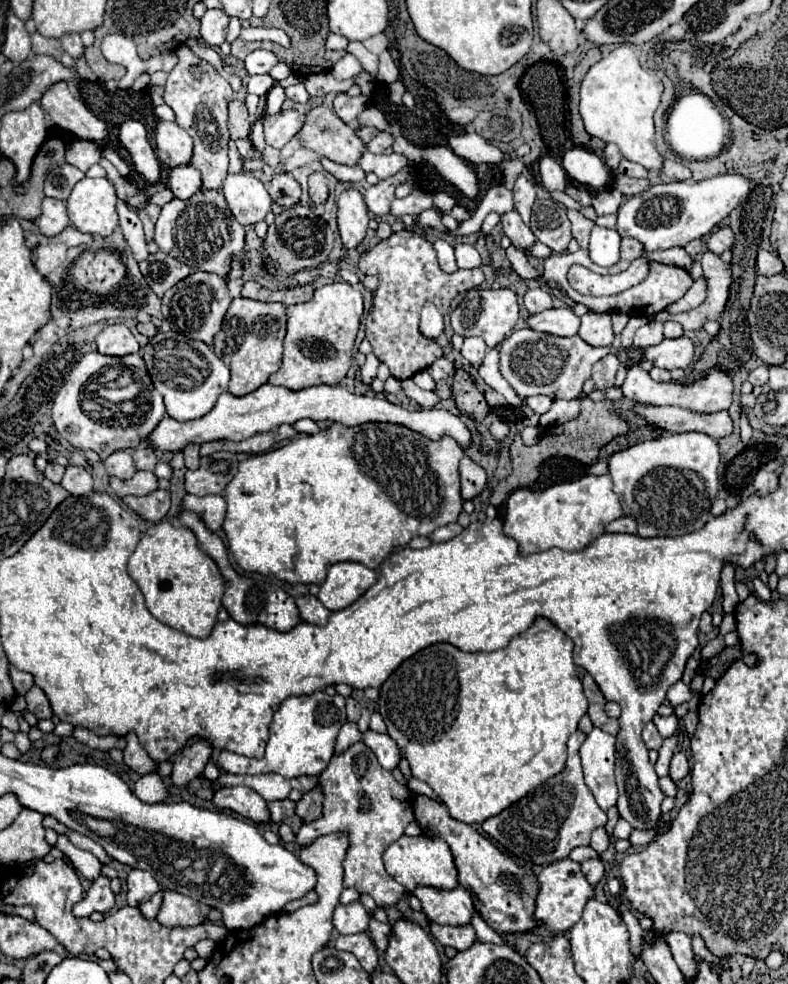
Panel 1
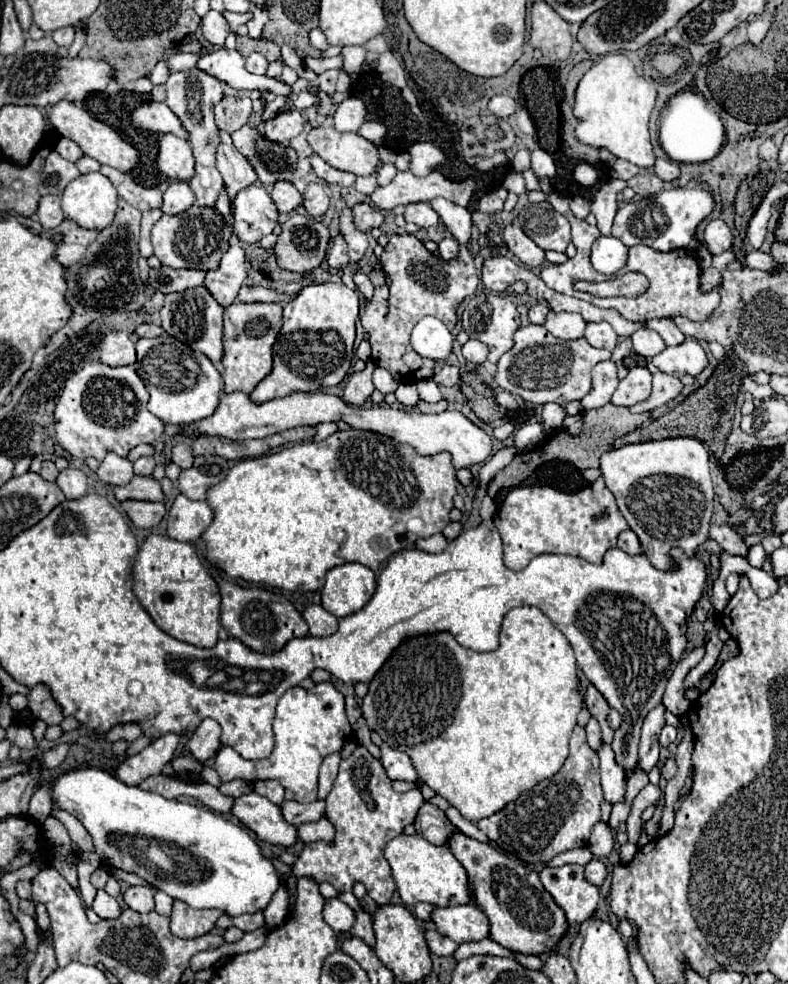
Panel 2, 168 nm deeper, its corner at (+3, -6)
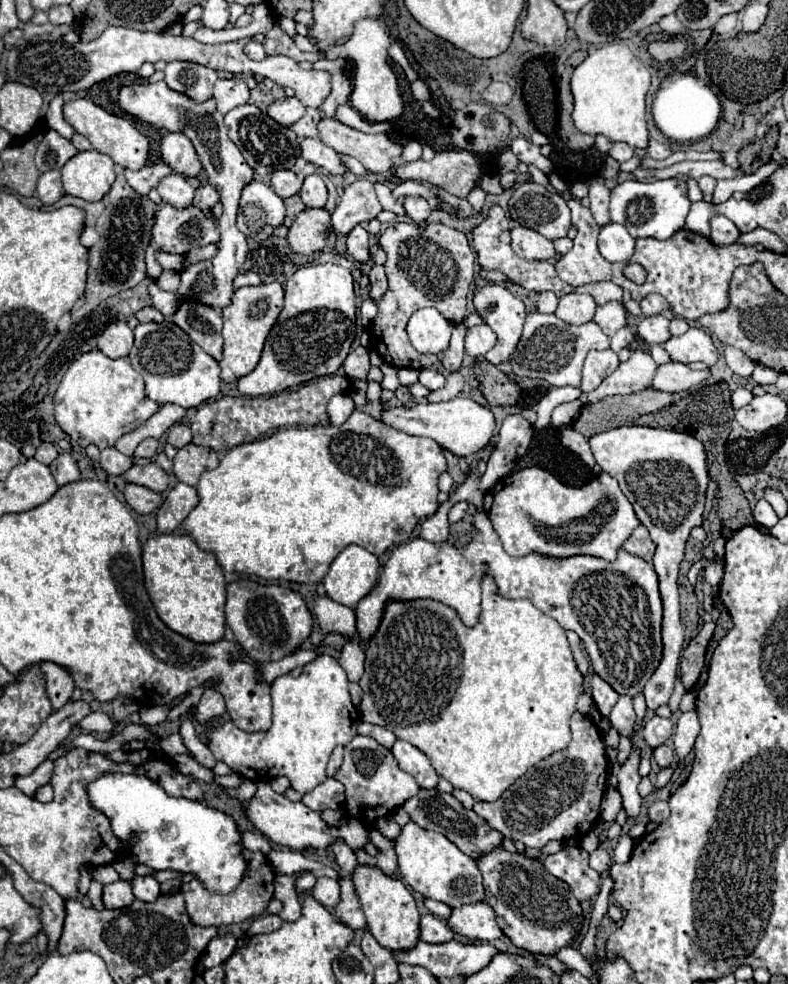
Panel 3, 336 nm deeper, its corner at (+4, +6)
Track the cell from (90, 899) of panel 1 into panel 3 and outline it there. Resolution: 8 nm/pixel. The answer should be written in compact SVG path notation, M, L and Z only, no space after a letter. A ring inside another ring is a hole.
M116 881L116 883L104 885L102 901L104 901L106 909L122 909L134 901L134 895L126 881Z

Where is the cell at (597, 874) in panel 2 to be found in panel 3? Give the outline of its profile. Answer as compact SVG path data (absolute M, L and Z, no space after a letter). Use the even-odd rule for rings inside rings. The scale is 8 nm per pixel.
M598 847L594 853L590 853L590 867L596 869L598 873L608 871L610 865L612 865L612 859L610 859L610 855L608 855L604 849Z

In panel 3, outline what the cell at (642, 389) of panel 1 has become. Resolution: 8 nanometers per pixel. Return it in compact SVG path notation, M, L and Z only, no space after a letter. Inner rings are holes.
M634 351L628 361L620 363L618 369L600 383L598 389L594 389L592 393L582 393L580 401L596 403L608 395L630 395L644 391L650 387L654 371L656 371L656 363L650 357L650 353Z

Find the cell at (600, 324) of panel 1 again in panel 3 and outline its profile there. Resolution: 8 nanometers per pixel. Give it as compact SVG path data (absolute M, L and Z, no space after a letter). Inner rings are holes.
M616 301L606 303L606 305L602 305L602 307L596 309L596 315L594 315L592 321L596 325L600 325L600 329L608 337L612 337L618 329L626 327L626 309L620 303L616 303Z

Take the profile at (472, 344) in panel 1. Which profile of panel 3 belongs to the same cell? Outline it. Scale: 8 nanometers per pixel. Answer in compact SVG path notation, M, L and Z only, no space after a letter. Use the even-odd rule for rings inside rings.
M476 325L470 327L466 333L466 353L472 357L484 357L494 345L496 345L496 335L488 325Z

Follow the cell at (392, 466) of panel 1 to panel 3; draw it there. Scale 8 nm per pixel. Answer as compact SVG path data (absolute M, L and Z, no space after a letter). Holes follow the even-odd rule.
M354 411L348 421L344 421L342 425L334 427L334 425L314 425L314 427L294 427L294 429L282 429L276 431L272 437L262 439L262 441L254 441L254 443L242 443L232 447L220 461L220 465L212 471L204 471L196 489L200 495L200 503L198 507L188 515L188 519L182 523L184 529L194 537L194 541L198 543L198 547L202 551L214 553L216 561L226 569L226 571L238 571L238 573L248 573L248 575L258 575L262 579L284 579L284 581L294 581L294 583L318 583L324 579L324 575L328 573L330 561L334 561L334 557L346 547L346 545L362 545L364 549L368 549L374 555L382 555L386 549L390 549L392 545L404 543L418 521L424 521L428 517L432 517L438 509L438 477L448 469L446 465L446 457L442 447L426 437L412 437L406 435L402 431L396 431L388 425L384 425L382 421Z

